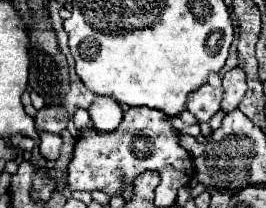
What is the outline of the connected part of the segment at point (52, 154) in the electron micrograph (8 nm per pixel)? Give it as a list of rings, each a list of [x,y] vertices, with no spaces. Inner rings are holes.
[[[40,133],[40,155],[48,161],[56,161],[58,159],[58,151],[60,151],[62,139],[60,135],[52,135],[52,133]]]

